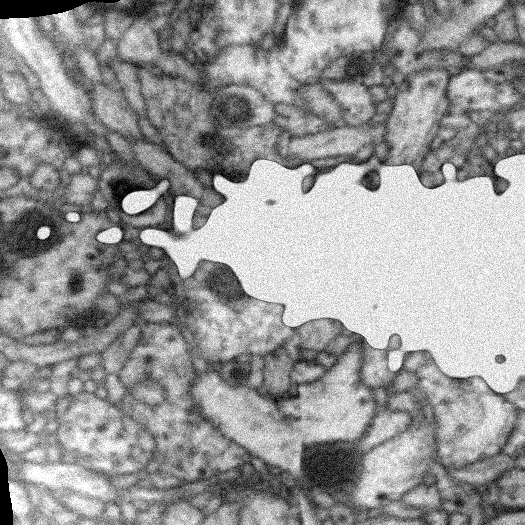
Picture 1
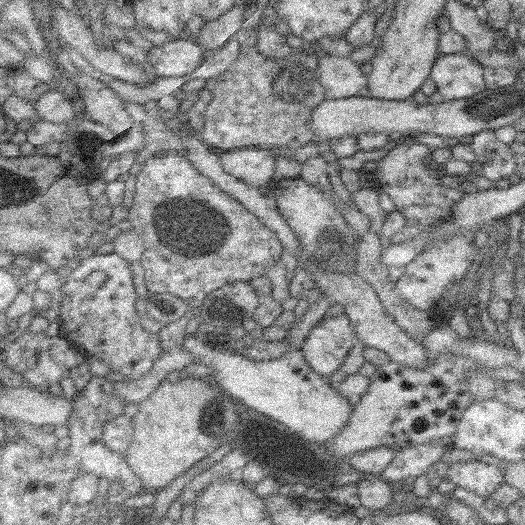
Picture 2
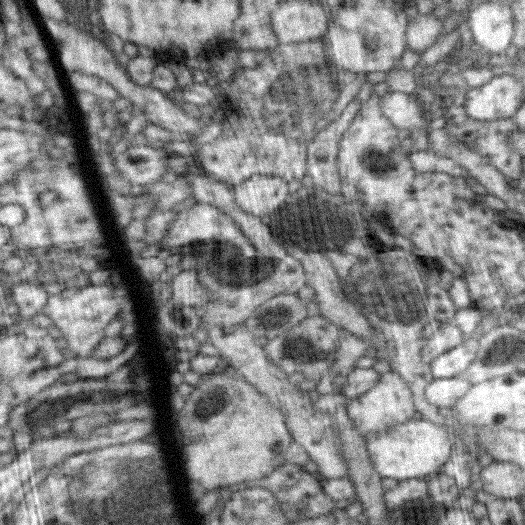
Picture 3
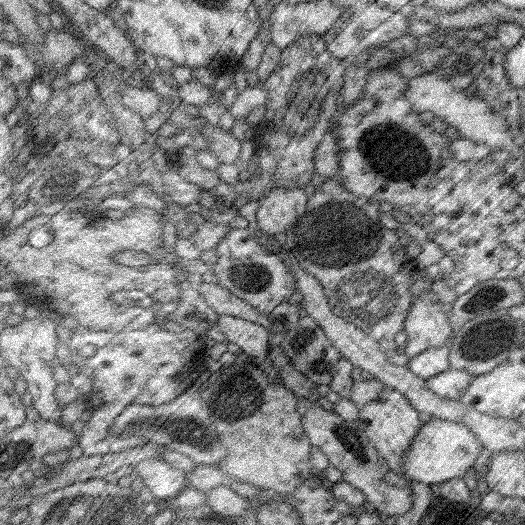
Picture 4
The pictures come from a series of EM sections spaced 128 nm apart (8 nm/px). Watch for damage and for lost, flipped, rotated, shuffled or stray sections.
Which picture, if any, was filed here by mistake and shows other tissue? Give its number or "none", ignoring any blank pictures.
none

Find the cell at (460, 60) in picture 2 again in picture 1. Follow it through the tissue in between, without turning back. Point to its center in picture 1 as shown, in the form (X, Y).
(467, 89)

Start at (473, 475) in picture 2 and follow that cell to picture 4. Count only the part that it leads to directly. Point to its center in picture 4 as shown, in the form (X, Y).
(509, 473)

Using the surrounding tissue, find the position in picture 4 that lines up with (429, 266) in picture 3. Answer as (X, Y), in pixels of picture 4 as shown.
(409, 266)

